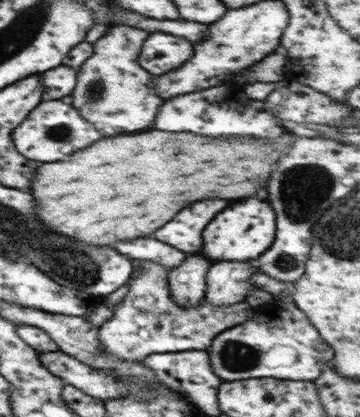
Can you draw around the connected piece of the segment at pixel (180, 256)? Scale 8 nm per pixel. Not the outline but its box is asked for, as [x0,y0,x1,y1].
[116,237,186,271]

